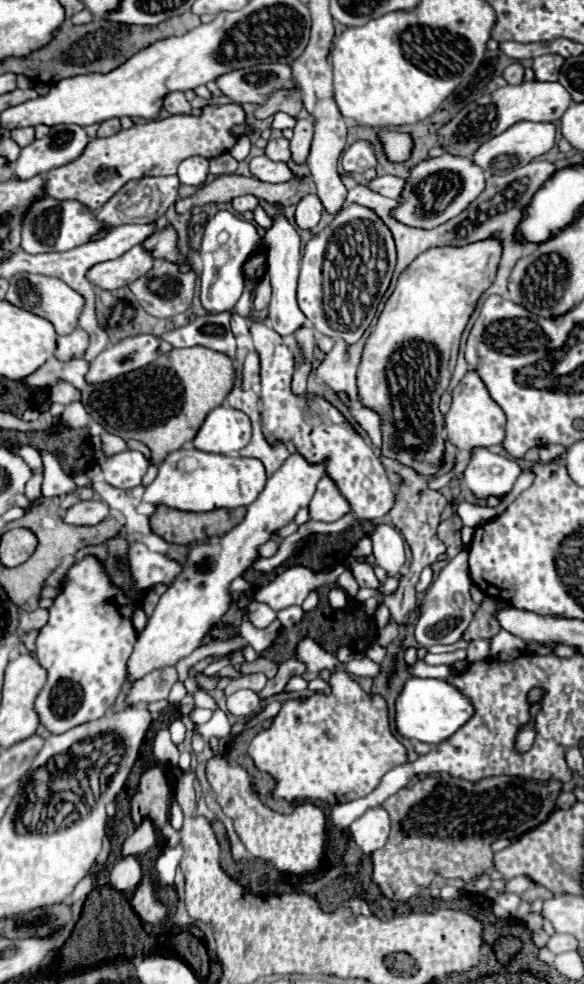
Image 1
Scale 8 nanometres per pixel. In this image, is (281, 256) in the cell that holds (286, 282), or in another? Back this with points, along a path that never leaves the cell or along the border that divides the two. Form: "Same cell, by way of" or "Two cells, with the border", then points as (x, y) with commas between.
Same cell, by way of (284, 282)

